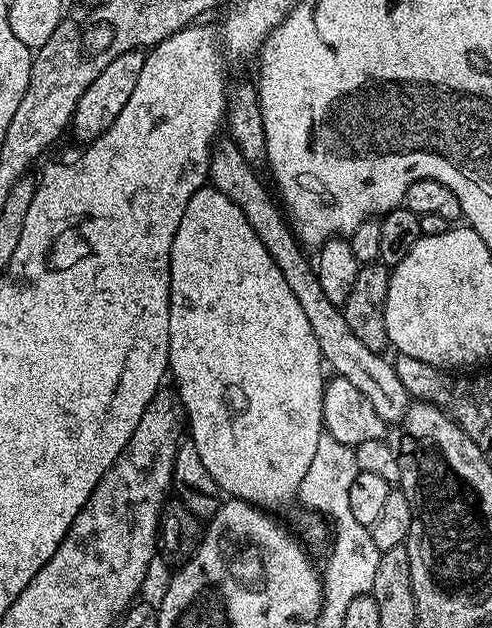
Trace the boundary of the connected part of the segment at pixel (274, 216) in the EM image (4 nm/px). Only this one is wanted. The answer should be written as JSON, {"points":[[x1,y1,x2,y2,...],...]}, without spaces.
{"points":[[222,140,215,144,210,154,209,184,224,195,228,195,228,199,232,199,232,203,236,203,240,211,244,211,244,219,252,223,252,231,260,235,260,243,264,243,264,247,268,247,268,255,276,259,276,267,280,267,288,287,292,290,292,295,296,295,300,307,304,307,304,316,307,317,316,335,316,343,320,343,323,362,329,368,331,365,337,376,346,377,348,383,356,386,363,393,364,399,372,403,372,408,375,409,376,415,380,415,380,419,388,423,401,422,412,404,412,398,404,383,400,383,400,375,396,375,393,364,389,360,385,361,381,352,368,348,363,341,356,339,356,335,352,335,352,327,348,327,348,319,344,319,339,306,333,305,325,297,311,258,309,261,302,254,303,246,283,217,279,204,277,207,270,199,263,183,254,175,255,168,252,163,244,159,244,155,240,155,233,141]]}

